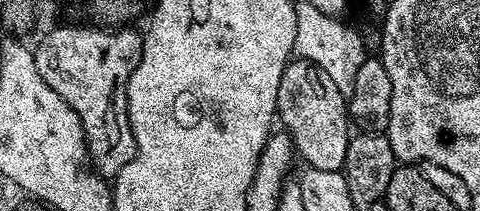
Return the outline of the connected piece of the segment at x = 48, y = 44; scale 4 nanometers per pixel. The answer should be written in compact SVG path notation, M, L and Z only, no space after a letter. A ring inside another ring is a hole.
M84 24L61 25L51 30L35 45L33 58L47 87L51 87L51 91L59 94L79 115L92 168L102 177L113 179L137 154L135 135L129 122L127 83L141 58L143 37L133 27Z

